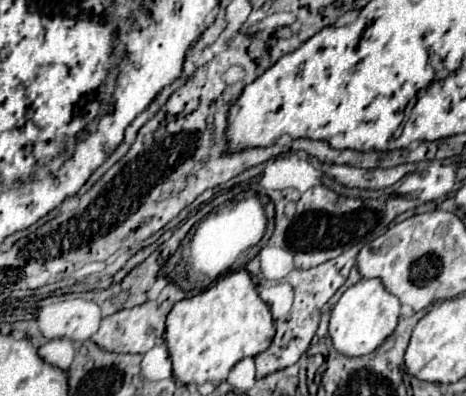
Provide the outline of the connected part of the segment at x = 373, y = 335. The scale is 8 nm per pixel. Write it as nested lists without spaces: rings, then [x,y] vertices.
[[[362,278],[350,286],[330,314],[330,338],[334,348],[344,356],[366,356],[372,354],[396,328],[400,316],[400,302],[396,296],[386,292],[378,278]]]

